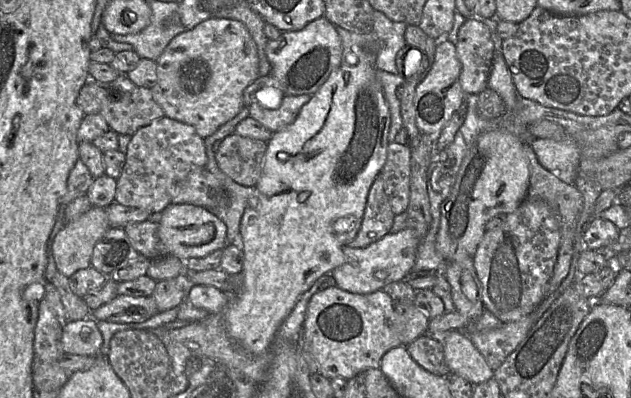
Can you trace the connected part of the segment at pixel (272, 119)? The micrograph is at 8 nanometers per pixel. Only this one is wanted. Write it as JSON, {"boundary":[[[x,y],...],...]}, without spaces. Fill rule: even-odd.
{"boundary":[[[283,95],[277,109],[267,109],[259,104],[256,97],[248,107],[251,118],[257,120],[272,133],[278,132],[291,124],[302,106],[309,102],[312,95]]]}

